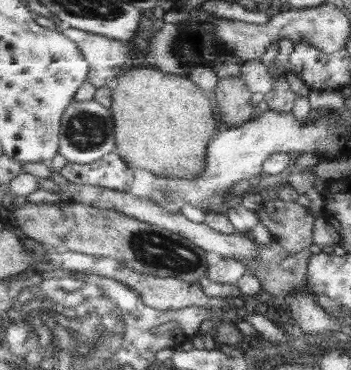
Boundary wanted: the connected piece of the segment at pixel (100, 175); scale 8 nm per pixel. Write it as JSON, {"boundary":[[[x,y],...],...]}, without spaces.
{"boundary":[[[117,151],[91,164],[68,162],[59,176],[73,184],[101,185],[119,191],[127,191],[135,183],[133,169]]]}

